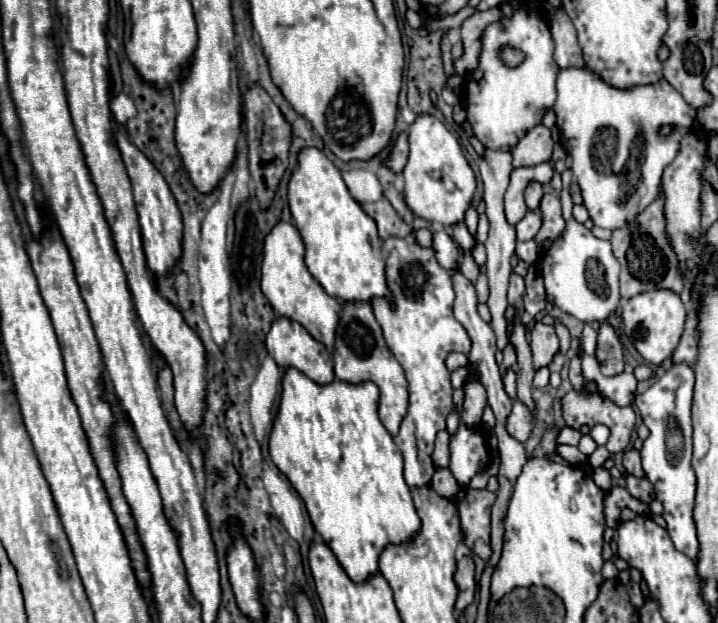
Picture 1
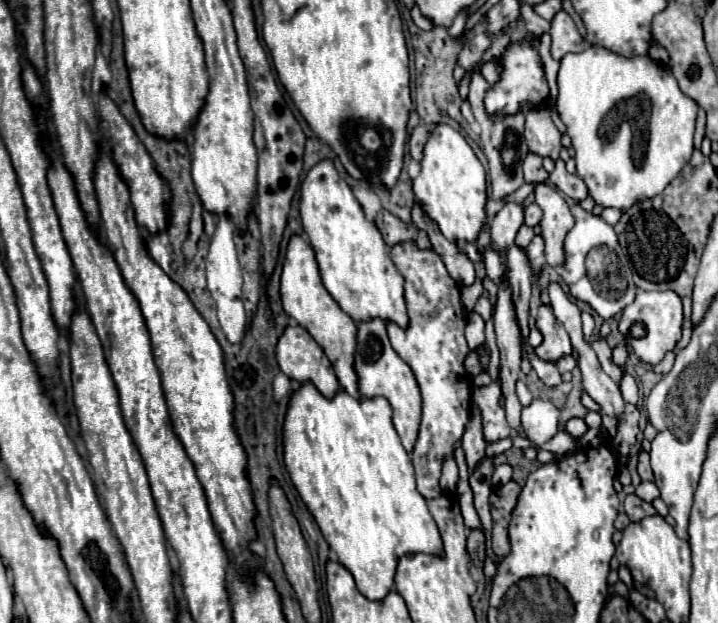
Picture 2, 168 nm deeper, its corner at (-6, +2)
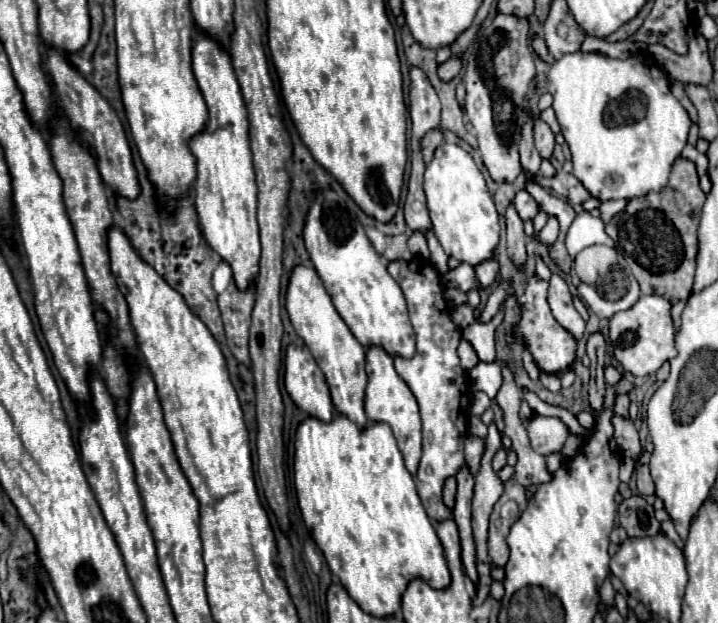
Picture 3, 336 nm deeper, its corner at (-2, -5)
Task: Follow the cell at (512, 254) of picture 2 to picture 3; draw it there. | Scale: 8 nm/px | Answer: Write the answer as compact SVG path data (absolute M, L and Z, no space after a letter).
M509 204L509 208L507 208L505 222L507 222L507 252L515 264L523 264L527 258L525 232L523 232L523 220L519 218L513 204Z

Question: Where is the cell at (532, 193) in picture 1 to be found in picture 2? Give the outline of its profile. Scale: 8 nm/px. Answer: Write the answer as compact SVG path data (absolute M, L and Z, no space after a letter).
M533 153L527 155L527 159L523 161L523 173L525 173L525 183L545 183L549 179L549 173L543 169L541 165L541 157L535 157Z

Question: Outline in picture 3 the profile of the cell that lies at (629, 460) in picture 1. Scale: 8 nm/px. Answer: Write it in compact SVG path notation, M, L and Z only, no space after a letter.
M643 464L641 468L635 470L635 474L637 474L637 488L639 488L639 492L641 492L643 496L655 494L655 486L653 486L653 480L651 480L651 476L649 476L649 466Z

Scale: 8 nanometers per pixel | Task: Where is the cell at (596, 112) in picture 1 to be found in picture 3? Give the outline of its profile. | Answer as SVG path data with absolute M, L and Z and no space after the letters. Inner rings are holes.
M573 52L563 56L551 66L549 72L549 92L553 96L553 108L561 124L561 134L565 136L571 156L573 156L573 174L583 182L591 196L605 200L631 200L635 196L645 196L647 192L663 188L669 180L671 164L679 158L683 146L687 144L687 132L691 128L689 114L679 104L679 100L669 90L669 78L659 64L645 56L633 54L625 60L615 60L601 54ZM619 100L617 122L605 122L603 114L609 102Z

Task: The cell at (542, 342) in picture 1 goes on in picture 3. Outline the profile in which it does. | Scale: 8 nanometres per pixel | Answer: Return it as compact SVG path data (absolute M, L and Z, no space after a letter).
M537 274L527 280L523 294L517 296L517 302L521 304L521 320L517 324L517 334L521 334L525 346L535 358L535 364L541 372L547 374L561 374L569 370L575 362L575 352L577 352L577 342L571 332L559 326L559 322L553 318L549 304L547 304L547 286L549 282L539 280Z

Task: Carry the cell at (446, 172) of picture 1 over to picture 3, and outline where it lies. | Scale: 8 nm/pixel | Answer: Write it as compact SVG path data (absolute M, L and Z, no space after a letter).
M447 142L441 144L435 150L433 160L427 164L423 186L427 194L431 226L445 254L457 258L459 262L467 262L471 266L491 260L499 244L501 224L493 198L487 190L485 178L479 172L473 158L457 144L447 144Z

